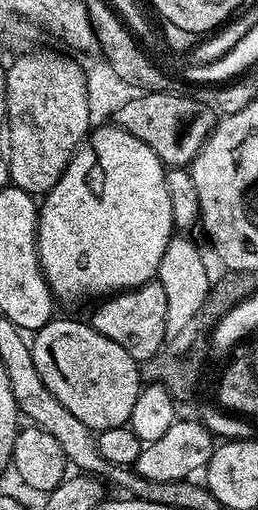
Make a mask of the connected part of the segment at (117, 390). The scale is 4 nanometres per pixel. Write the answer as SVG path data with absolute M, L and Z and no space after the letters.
M57 316L32 335L31 345L35 368L39 368L39 376L43 384L47 384L47 392L51 392L51 396L55 396L55 400L59 400L59 404L71 412L71 416L83 420L83 424L87 424L94 432L128 423L143 379L137 361L126 350L119 348L115 340L107 340L107 336L100 334L88 321L76 322L73 318Z

